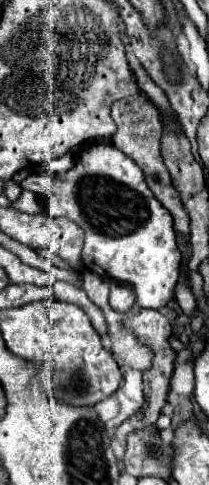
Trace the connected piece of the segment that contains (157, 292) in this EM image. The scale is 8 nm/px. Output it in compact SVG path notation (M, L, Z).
M95 144L79 154L71 170L61 174L51 174L51 172L29 174L21 182L21 188L41 196L45 200L47 212L53 218L63 216L83 228L85 232L85 246L81 252L83 264L101 276L109 276L113 280L129 284L135 292L133 306L159 310L173 300L177 268L179 268L179 250L173 234L173 218L167 216L167 210L149 190L141 168L119 148L115 148L113 144Z

